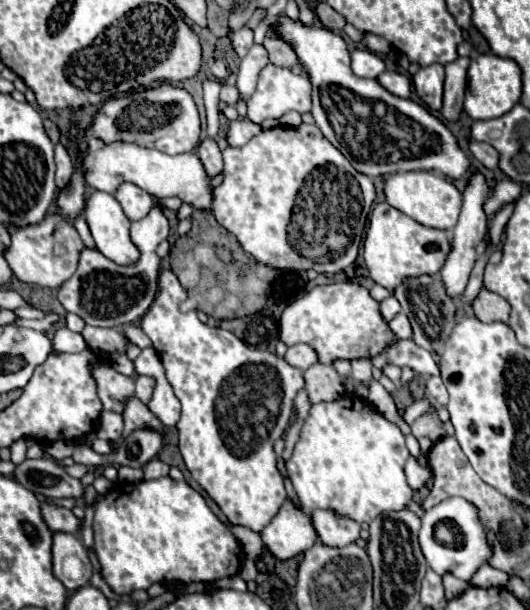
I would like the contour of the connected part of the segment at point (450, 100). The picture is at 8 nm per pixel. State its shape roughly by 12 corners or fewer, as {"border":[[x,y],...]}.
{"border":[[458,57],[444,67],[444,105],[448,123],[462,113],[466,69],[470,59]]}

